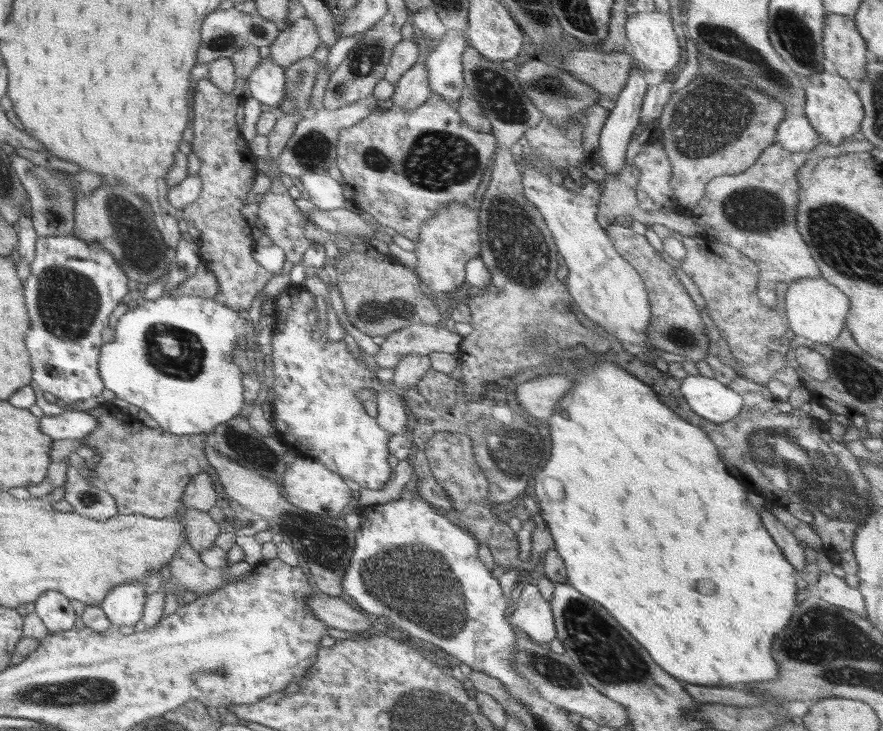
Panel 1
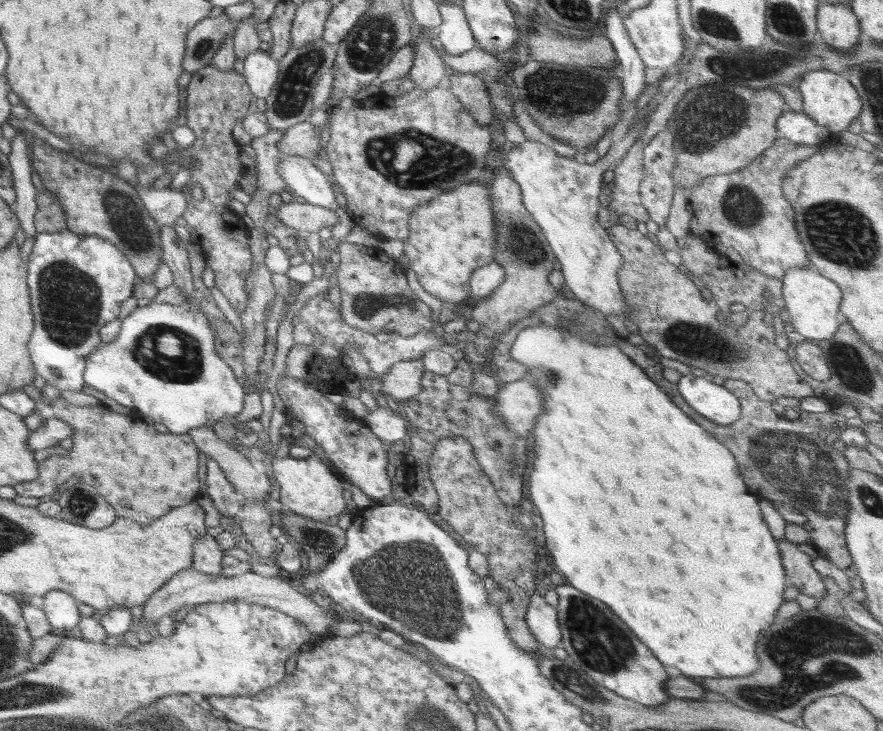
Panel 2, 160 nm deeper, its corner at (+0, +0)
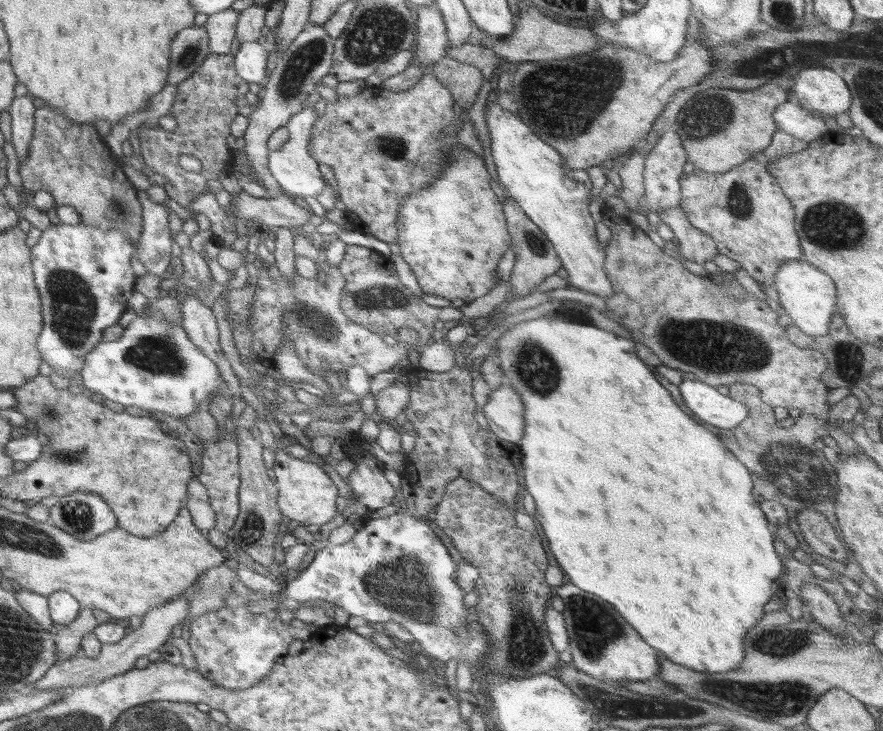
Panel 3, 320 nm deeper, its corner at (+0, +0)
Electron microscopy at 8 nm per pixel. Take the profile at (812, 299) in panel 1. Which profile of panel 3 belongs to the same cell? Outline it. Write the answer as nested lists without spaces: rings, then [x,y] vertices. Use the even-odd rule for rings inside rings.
[[[790,259],[780,265],[772,285],[776,287],[778,298],[784,306],[783,312],[788,312],[794,325],[805,335],[822,336],[828,332],[828,324],[836,306],[836,288],[828,274],[808,262]]]

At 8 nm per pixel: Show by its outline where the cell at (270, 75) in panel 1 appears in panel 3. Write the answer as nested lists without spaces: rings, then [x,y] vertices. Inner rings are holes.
[[[258,41],[243,42],[233,55],[237,74],[248,84],[258,84],[259,89],[270,80],[265,73],[266,60],[268,52]]]

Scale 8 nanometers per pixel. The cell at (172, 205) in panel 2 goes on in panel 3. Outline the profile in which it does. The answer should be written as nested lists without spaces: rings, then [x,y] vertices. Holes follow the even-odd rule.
[[[139,190],[143,207],[143,232],[137,245],[137,260],[143,272],[162,276],[172,260],[172,236],[166,203],[154,203],[146,190]]]

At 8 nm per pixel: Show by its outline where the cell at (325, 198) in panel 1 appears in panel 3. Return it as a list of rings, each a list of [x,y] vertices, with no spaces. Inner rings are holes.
[[[314,104],[308,105],[298,114],[291,116],[285,127],[288,129],[290,138],[275,151],[269,151],[268,170],[278,181],[284,194],[299,200],[300,197],[317,197],[325,187],[322,173],[318,170],[318,163],[309,155],[307,147],[311,137],[311,128],[314,121],[318,118],[314,111]]]

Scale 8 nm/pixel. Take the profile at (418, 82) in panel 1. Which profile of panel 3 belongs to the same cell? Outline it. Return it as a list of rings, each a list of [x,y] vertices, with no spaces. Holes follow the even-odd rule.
[[[434,3],[430,6],[415,8],[417,12],[416,39],[418,40],[415,63],[419,64],[422,69],[441,59],[450,45],[442,14],[436,6]]]

